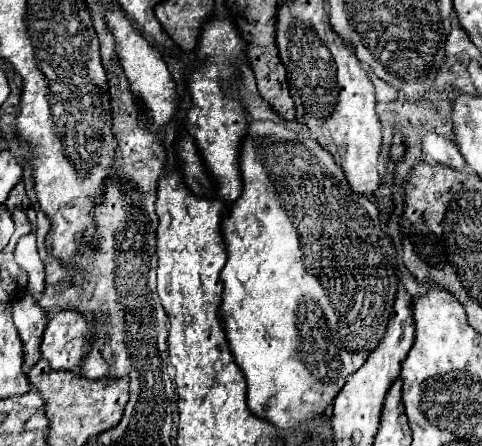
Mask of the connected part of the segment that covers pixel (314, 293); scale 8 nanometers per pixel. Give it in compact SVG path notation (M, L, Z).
M251 120L247 124L247 132L245 136L241 138L241 150L239 150L239 172L241 172L241 180L243 180L243 190L241 190L241 196L233 202L233 204L227 204L225 212L223 212L223 218L221 218L221 234L223 234L223 240L225 240L225 246L227 246L227 264L223 266L221 270L221 282L223 282L223 298L221 298L221 306L219 306L219 312L221 318L225 320L225 336L229 340L229 348L233 352L233 358L237 362L237 366L243 370L245 374L245 380L247 380L247 404L251 408L251 412L255 416L259 416L261 420L267 420L271 422L273 426L277 428L283 428L283 430L299 430L303 422L311 422L315 420L317 416L321 416L325 412L325 408L331 404L331 400L337 396L337 392L343 388L347 376L351 376L355 370L359 370L363 366L363 362L369 358L369 354L373 352L373 348L379 344L379 340L383 338L385 330L387 330L387 322L389 322L389 316L391 316L391 310L393 310L393 300L395 300L395 292L397 292L397 274L395 274L395 268L393 268L393 262L389 258L389 244L385 240L385 232L381 230L381 224L379 224L379 210L377 206L373 204L371 198L367 198L365 194L357 194L349 188L349 182L345 180L345 172L341 172L341 168L337 168L333 156L329 152L325 152L317 140L313 136L307 136L303 132L293 132L293 128L285 126L285 124L275 124L275 122L259 122L259 120Z

